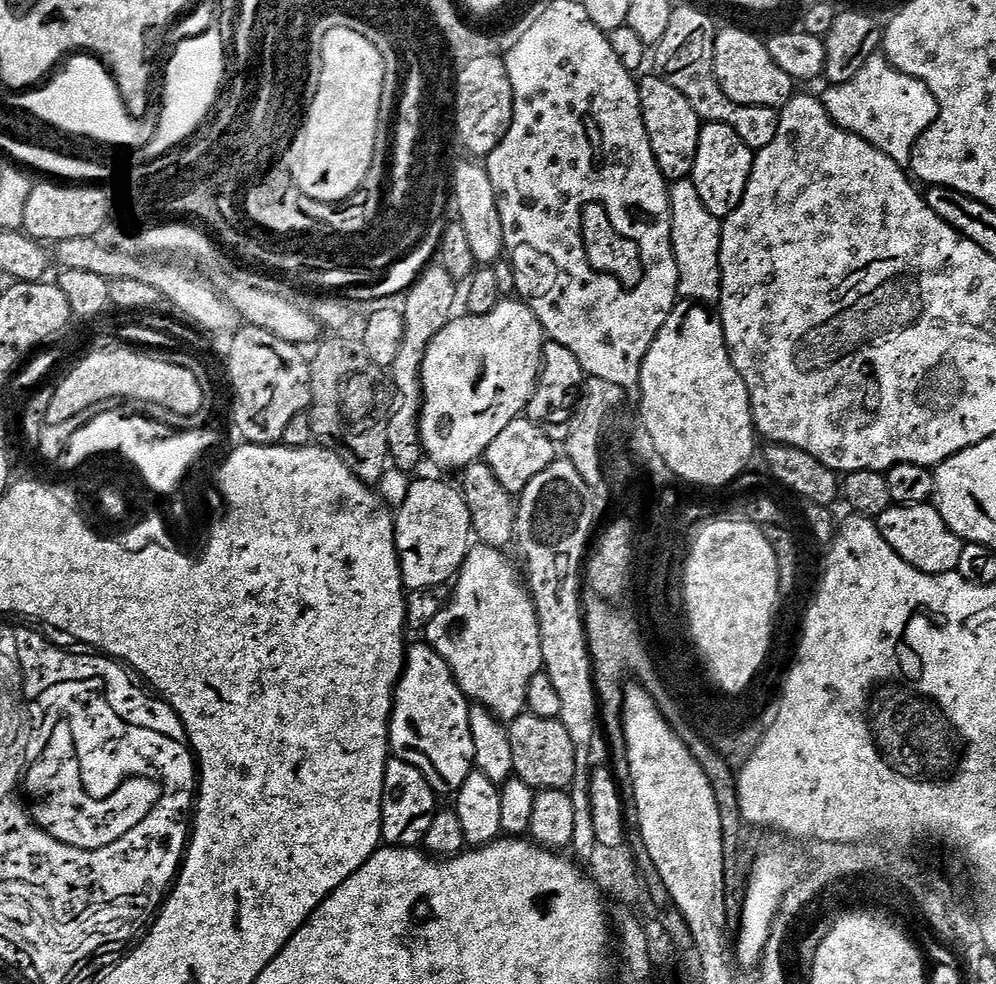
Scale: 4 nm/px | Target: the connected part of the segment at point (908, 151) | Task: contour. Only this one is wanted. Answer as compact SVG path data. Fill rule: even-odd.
M878 52L850 82L831 85L827 90L822 99L832 121L882 150L902 169L911 165L920 136L940 116L940 103L931 90L920 79L898 71Z

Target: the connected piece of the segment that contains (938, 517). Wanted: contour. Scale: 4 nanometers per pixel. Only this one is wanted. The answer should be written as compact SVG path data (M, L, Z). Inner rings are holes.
M931 503L887 508L878 517L878 527L882 538L886 538L889 546L919 572L937 576L956 571L958 558L962 558L965 541L952 533L940 511Z

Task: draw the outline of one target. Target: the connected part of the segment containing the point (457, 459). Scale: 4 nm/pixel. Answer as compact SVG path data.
M519 298L501 299L488 314L459 316L449 320L424 352L420 371L420 385L424 391L424 405L420 408L420 443L427 459L432 459L438 467L463 470L487 453L490 442L494 442L510 422L521 419L540 378L546 337L538 318Z

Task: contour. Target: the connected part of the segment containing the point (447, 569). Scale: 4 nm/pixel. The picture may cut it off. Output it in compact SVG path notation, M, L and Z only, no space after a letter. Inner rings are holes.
M444 482L412 485L395 519L395 544L405 589L439 589L459 573L472 547L472 519L463 493Z

